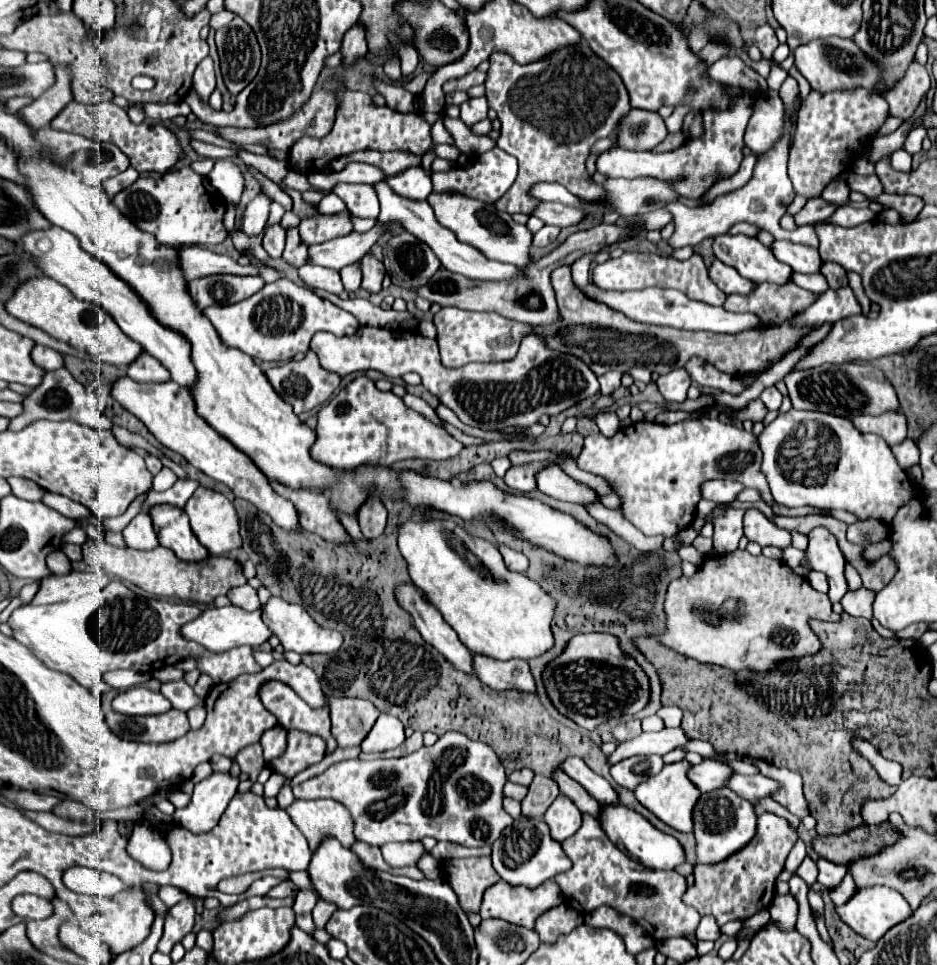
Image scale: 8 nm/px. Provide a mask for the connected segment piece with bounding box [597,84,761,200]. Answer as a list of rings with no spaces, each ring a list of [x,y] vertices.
[[[723,84],[723,90],[727,96],[731,96],[731,108],[725,108],[723,112],[707,110],[703,112],[703,134],[699,138],[687,140],[677,150],[665,152],[665,154],[651,154],[651,152],[631,152],[625,148],[613,148],[599,156],[597,170],[601,174],[607,174],[609,178],[657,178],[663,182],[669,182],[679,196],[685,198],[701,198],[713,184],[717,184],[723,178],[733,176],[741,162],[743,162],[743,134],[747,128],[747,122],[753,114],[753,106],[761,92],[757,90],[743,90],[739,86]]]

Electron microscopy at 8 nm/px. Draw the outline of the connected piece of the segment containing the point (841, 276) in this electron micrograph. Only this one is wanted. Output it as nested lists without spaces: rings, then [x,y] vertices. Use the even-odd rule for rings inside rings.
[[[823,262],[819,272],[827,278],[829,288],[841,288],[841,286],[847,286],[847,272],[845,272],[843,266],[839,266],[839,264],[835,264],[835,262]]]

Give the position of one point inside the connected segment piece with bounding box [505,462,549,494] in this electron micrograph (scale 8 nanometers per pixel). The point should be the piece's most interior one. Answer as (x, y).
(522, 478)

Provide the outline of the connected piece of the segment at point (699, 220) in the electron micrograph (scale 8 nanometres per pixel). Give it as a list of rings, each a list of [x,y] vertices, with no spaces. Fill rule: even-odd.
[[[787,118],[787,126],[785,126],[785,136],[781,138],[779,144],[775,144],[773,150],[765,152],[755,166],[753,178],[739,190],[729,192],[725,196],[719,196],[713,200],[713,204],[703,206],[703,208],[687,208],[681,202],[671,202],[665,208],[675,216],[675,232],[673,236],[667,240],[667,244],[677,250],[683,246],[697,246],[701,240],[705,238],[715,238],[719,234],[725,234],[731,224],[735,222],[751,222],[759,228],[769,230],[777,240],[789,240],[789,232],[783,230],[777,224],[775,218],[775,210],[771,212],[771,206],[775,206],[775,194],[781,194],[785,190],[793,190],[793,184],[789,180],[787,174],[787,154],[789,154],[789,132],[791,132],[791,122]],[[763,208],[763,210],[761,210]]]

